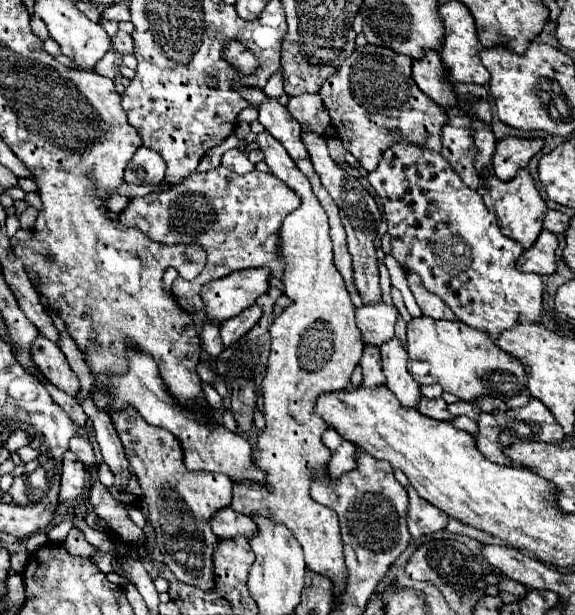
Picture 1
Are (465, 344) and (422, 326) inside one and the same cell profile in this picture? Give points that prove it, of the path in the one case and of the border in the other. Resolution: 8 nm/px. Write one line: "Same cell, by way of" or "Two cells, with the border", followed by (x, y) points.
Same cell, by way of (444, 350)

